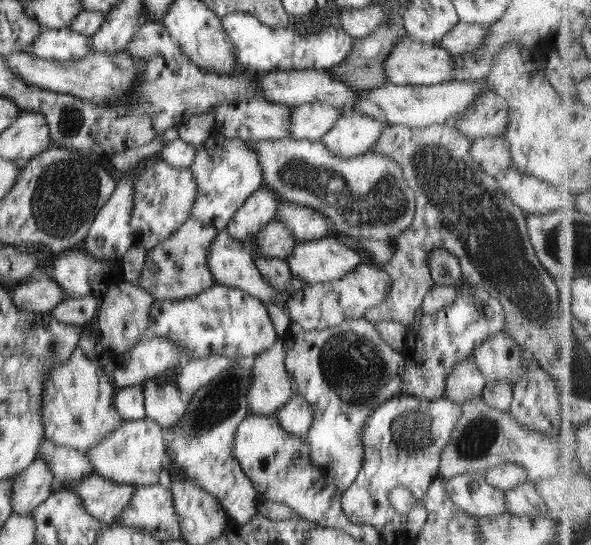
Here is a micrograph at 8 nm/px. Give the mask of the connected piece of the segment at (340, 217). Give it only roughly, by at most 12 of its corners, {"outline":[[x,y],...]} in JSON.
{"outline":[[250,141],[263,186],[347,236],[396,238],[416,196],[402,166],[323,141]]}

